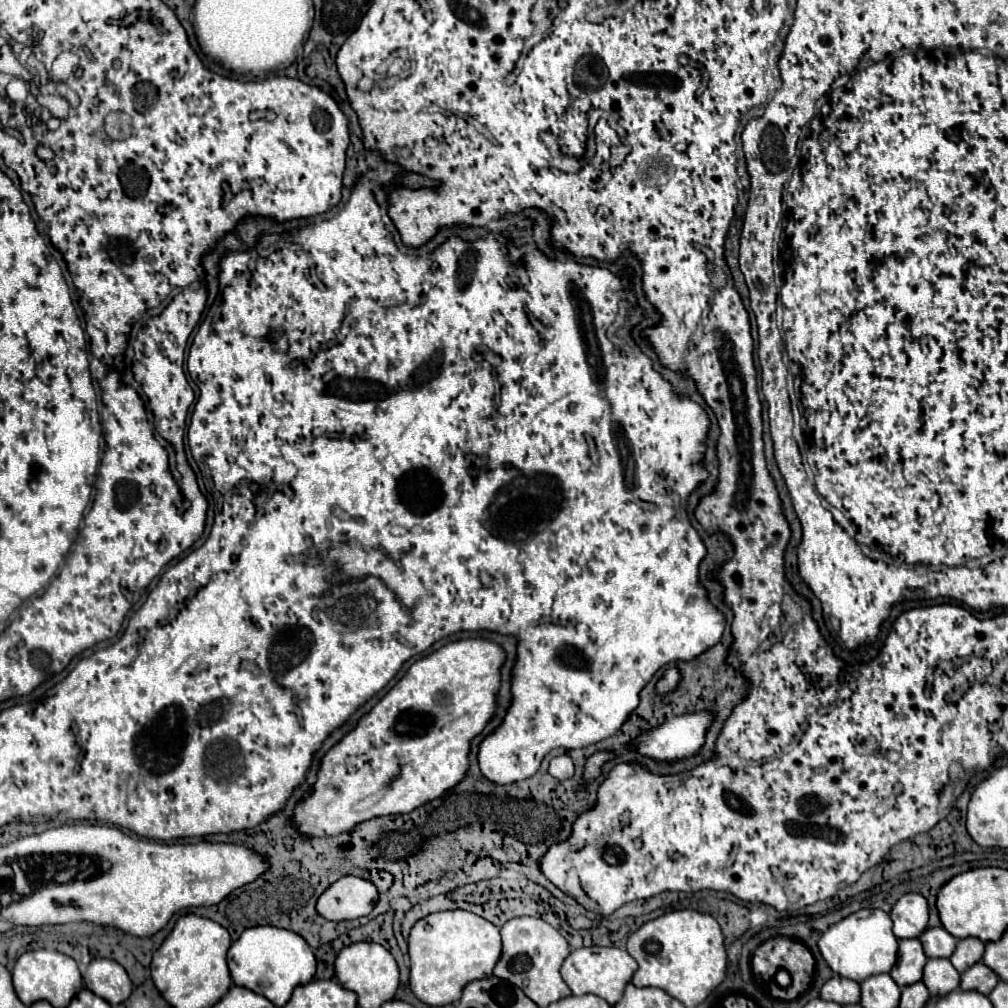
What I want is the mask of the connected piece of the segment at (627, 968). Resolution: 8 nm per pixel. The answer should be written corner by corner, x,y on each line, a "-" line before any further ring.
583,947
569,953
561,967
561,977
573,991
573,995
599,995
609,1005
615,1005
625,991
625,985
631,981
633,973
637,971
637,961
619,947

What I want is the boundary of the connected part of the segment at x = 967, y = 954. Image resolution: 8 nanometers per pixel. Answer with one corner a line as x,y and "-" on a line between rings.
975,937
959,939
957,941
957,947
955,947
955,953
951,955
951,963
953,963
953,967
959,973
963,973
971,965
975,965
975,963
981,961
983,951
985,951
985,943
981,939
975,939

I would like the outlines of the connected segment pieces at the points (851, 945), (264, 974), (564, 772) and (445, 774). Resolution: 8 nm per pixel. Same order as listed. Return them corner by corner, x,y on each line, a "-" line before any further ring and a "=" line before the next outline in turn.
861,909
831,925
819,939
819,951
827,965
841,977
857,983
871,975
889,973
897,961
897,945
899,941
893,935
891,917
881,909
=
251,927
241,933
241,937
231,945
227,953
227,963
235,985
247,987
263,997
267,997
275,1007
283,1007
297,985
305,985
315,975
315,955
311,947
293,931
277,927
=
559,755
553,757
549,763
549,773
555,779
563,779
563,777
573,777
573,761
569,755
=
477,637
447,643
435,653
415,661
405,677
399,679
399,683
365,717
359,719
357,727
323,757
313,795
295,807
293,821
297,829
305,837
339,835
375,817
411,813
453,789
467,775
469,745
473,737
477,737
495,715
505,657
507,653
499,643

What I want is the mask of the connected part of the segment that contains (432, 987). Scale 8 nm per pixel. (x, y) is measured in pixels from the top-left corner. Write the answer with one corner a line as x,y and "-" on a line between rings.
439,911
415,923
408,938
411,991
427,1005
449,1005
461,997
467,983
491,977
501,957
499,927
469,911

